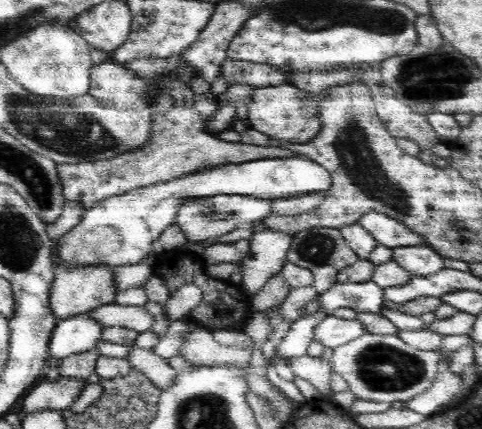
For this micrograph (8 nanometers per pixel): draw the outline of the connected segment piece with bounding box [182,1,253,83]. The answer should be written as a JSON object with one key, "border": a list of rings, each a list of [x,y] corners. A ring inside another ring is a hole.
{"border":[[[221,1],[217,3],[216,11],[208,24],[202,29],[198,40],[184,50],[182,54],[182,63],[188,67],[194,68],[195,76],[200,76],[206,82],[214,82],[220,76],[222,70],[222,62],[227,59],[227,50],[234,34],[242,26],[244,22],[253,14],[251,8],[247,8],[245,4],[239,4],[238,1]]]}

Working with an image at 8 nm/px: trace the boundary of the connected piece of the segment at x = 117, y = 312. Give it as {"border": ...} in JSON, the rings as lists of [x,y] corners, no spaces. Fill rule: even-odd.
{"border":[[[110,303],[87,312],[88,317],[98,321],[104,327],[128,327],[140,333],[152,328],[153,315],[146,311],[144,305],[132,306]]]}

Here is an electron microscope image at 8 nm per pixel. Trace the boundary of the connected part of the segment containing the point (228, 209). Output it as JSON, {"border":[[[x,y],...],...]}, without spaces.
{"border":[[[218,194],[204,198],[188,198],[181,205],[172,226],[178,226],[185,233],[188,244],[200,244],[266,219],[273,214],[272,208],[268,199],[248,195]]]}

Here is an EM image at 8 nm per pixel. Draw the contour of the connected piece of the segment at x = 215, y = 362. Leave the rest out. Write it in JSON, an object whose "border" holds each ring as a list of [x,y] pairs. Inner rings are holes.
{"border":[[[196,328],[188,332],[185,346],[180,352],[181,358],[196,366],[244,366],[252,361],[253,350],[230,346],[217,347],[212,333],[208,329]]]}

